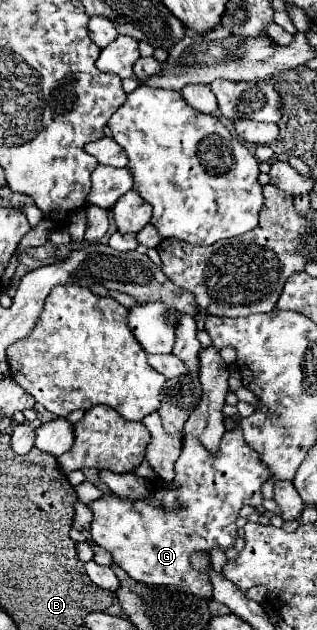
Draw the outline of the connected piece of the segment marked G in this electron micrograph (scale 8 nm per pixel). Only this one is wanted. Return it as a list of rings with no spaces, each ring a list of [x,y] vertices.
[[[232,417],[234,429],[226,431],[220,443],[220,449],[216,453],[206,451],[202,443],[194,437],[184,437],[182,453],[176,461],[176,477],[172,481],[164,481],[156,477],[152,481],[152,495],[146,499],[130,501],[130,499],[118,499],[114,493],[104,493],[100,499],[88,503],[88,509],[92,511],[90,521],[90,533],[92,539],[110,551],[112,559],[136,581],[146,585],[176,585],[182,589],[188,589],[190,593],[212,599],[212,583],[210,575],[204,571],[198,571],[192,567],[190,559],[196,551],[208,551],[210,549],[230,549],[236,543],[238,531],[236,531],[236,519],[244,505],[262,505],[262,485],[272,479],[268,467],[262,463],[258,451],[254,451],[244,435],[240,417]]]

